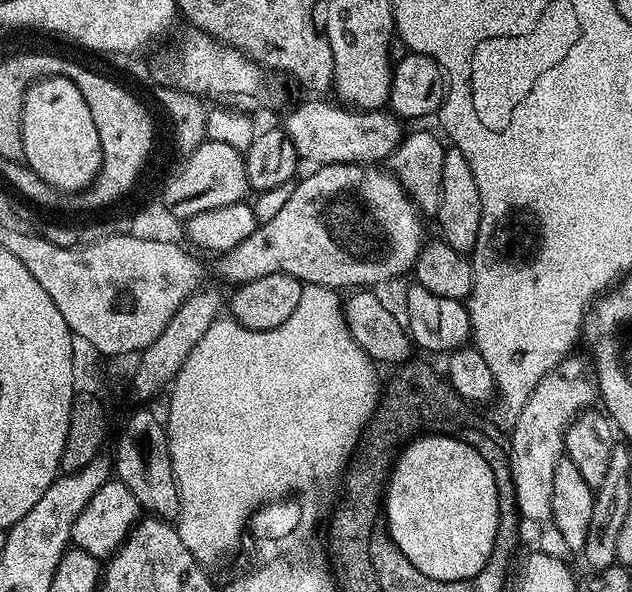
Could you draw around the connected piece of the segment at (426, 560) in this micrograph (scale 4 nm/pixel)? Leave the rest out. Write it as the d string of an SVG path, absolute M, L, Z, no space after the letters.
M425 432L406 442L401 446L399 453L393 461L392 470L389 473L387 485L384 487L383 493L383 512L385 516L386 514L389 516L389 534L393 537L394 544L397 545L396 553L407 556L407 560L411 560L415 566L422 566L428 574L433 574L434 576L464 576L465 574L473 574L474 568L480 565L480 562L483 560L486 540L490 538L491 531L499 524L501 503L497 497L497 481L487 464L487 460L483 460L483 456L479 456L479 452L475 452L475 448L469 446L460 436L448 438L445 434L433 433L437 432Z

